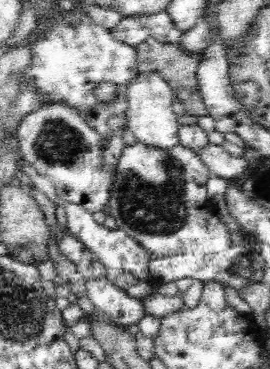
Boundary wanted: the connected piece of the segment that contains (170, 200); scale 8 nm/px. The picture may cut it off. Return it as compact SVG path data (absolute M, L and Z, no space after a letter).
M134 140L126 143L117 167L117 177L111 188L109 207L118 231L126 232L144 246L153 257L164 258L183 253L215 254L228 250L235 243L230 232L213 210L207 197L207 181L212 175L200 157L181 144L174 148L154 148Z

